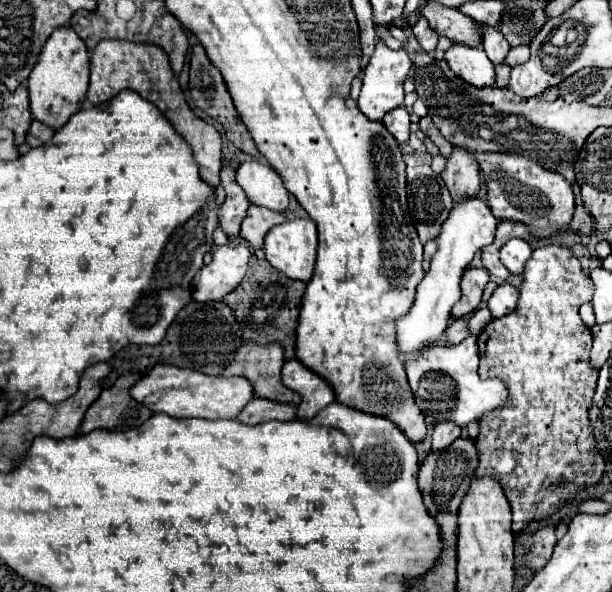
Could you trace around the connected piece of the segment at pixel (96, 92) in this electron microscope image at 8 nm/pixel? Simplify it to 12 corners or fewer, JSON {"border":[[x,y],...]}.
{"border":[[102,40],[88,100],[152,102],[220,184],[222,138],[188,108],[164,50]]}

